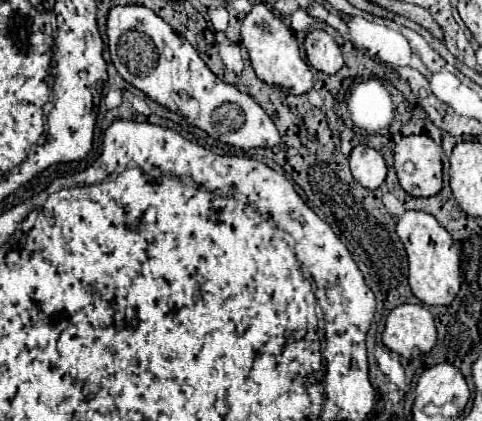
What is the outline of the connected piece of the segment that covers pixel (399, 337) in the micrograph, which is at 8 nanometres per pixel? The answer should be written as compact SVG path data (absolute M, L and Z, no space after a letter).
M401 304L389 312L383 332L383 344L391 352L403 358L413 358L413 354L417 352L431 352L435 342L437 330L429 308L421 304Z

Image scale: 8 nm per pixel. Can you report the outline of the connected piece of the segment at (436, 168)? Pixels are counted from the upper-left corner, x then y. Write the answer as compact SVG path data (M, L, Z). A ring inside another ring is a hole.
M405 136L395 146L395 172L411 196L435 196L443 186L441 146L429 136Z

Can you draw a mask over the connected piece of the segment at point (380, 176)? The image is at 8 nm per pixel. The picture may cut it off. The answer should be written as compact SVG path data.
M359 144L353 148L353 152L349 156L349 164L351 164L353 178L363 188L375 190L381 186L381 182L387 176L387 166L385 166L383 156L367 144Z

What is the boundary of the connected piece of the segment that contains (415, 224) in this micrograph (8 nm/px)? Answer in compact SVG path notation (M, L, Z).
M411 210L399 218L397 236L409 256L411 292L427 306L449 306L461 286L460 250L451 240L451 234L431 214Z

